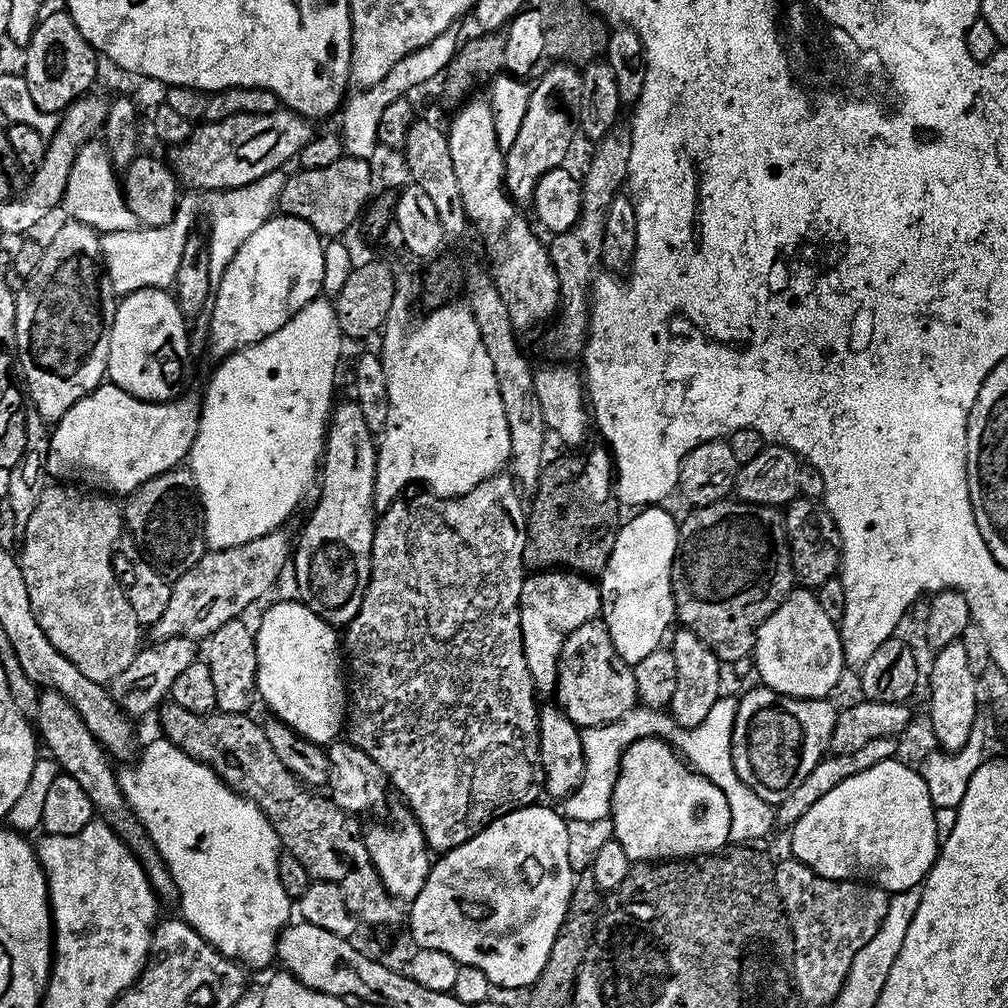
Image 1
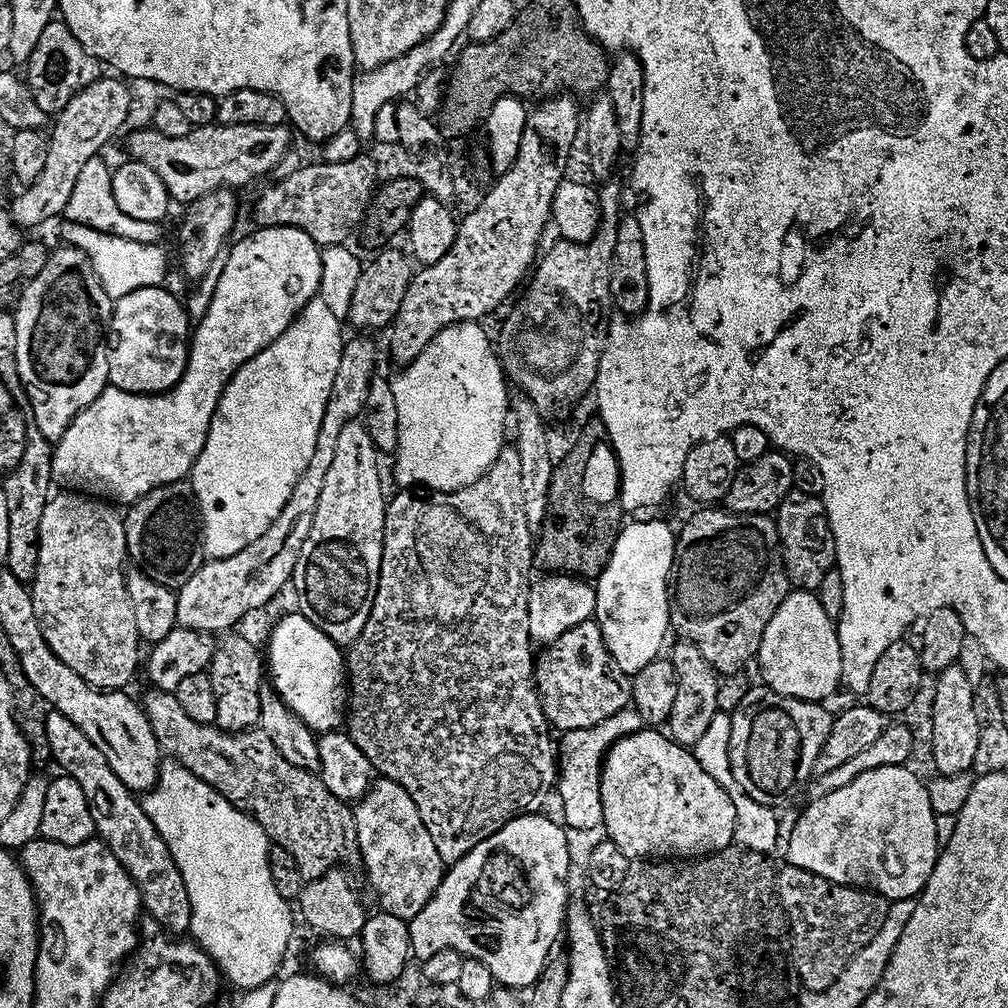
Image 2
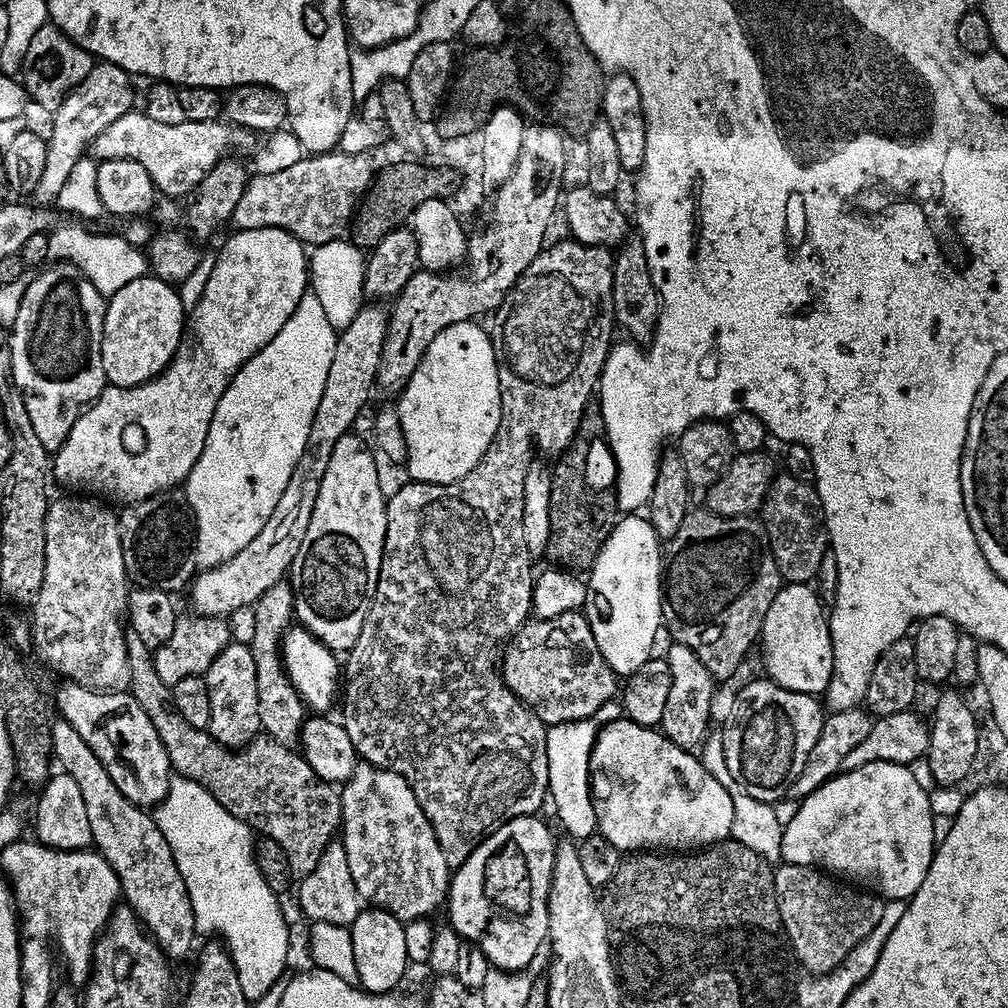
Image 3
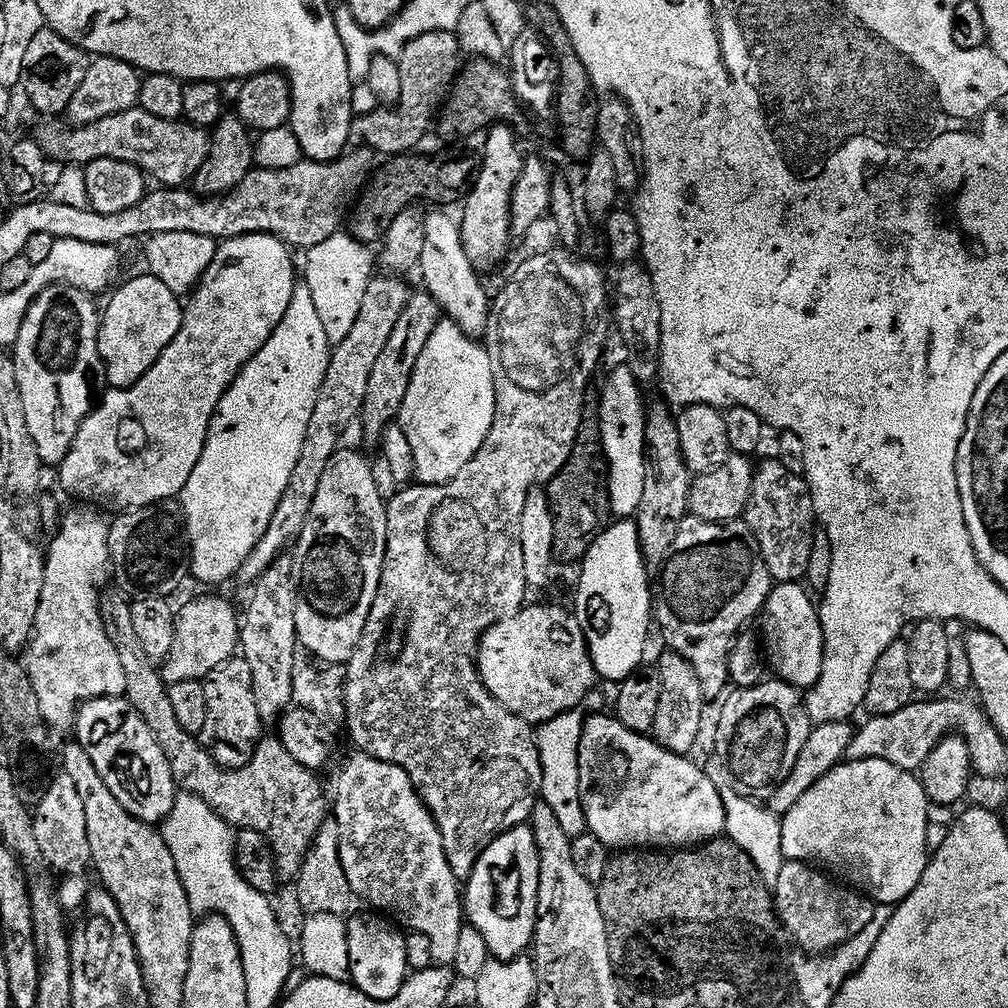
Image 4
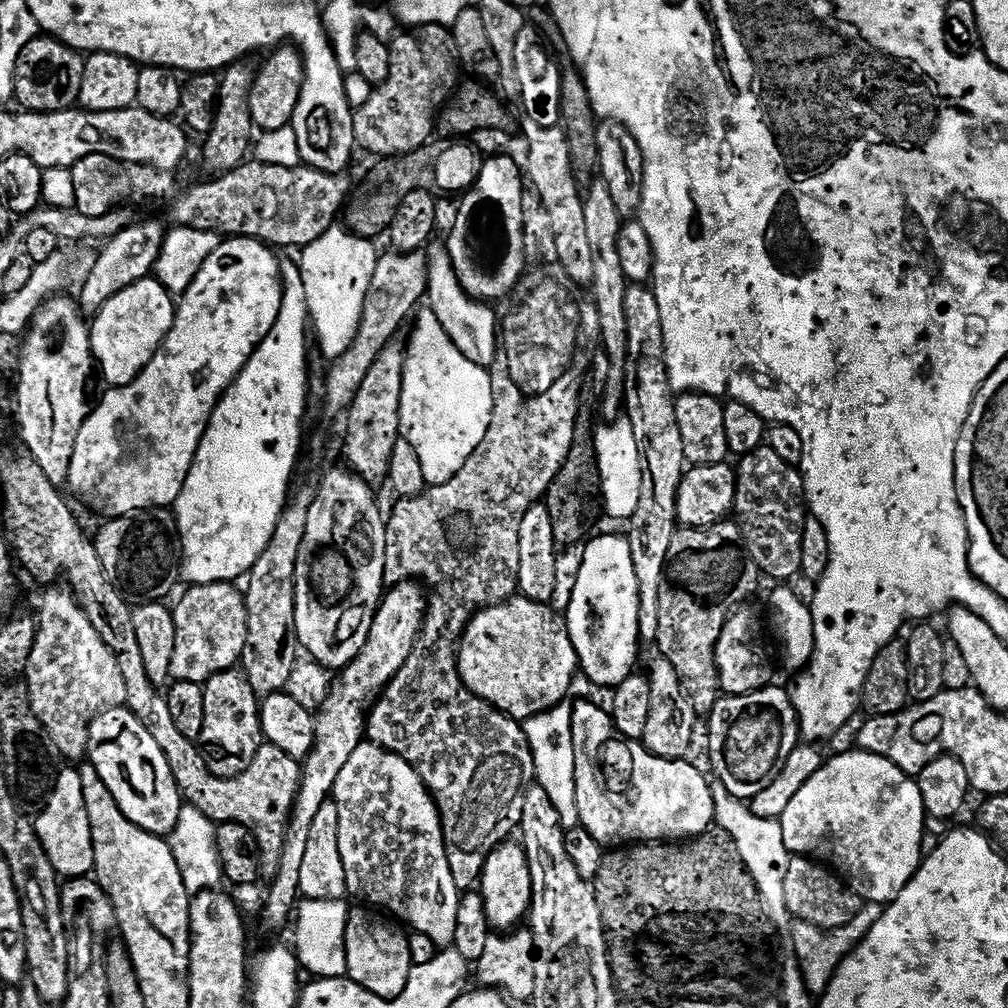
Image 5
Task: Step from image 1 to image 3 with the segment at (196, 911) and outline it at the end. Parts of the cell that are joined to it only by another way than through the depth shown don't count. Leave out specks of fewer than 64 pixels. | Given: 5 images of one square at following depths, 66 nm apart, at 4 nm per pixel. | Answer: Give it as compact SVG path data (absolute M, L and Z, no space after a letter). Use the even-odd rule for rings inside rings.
M181 778L173 779L168 797L155 809L154 819L174 854L176 865L182 874L182 882L186 882L197 933L201 937L219 937L232 957L238 970L238 982L242 982L242 992L250 1002L270 994L271 988L288 972L288 951L292 948L292 936L288 933L288 920L280 909L281 897L276 896L270 886L266 886L266 878L262 878L262 870L258 870L256 865L256 840L253 830L228 813L213 798L212 793L198 782Z

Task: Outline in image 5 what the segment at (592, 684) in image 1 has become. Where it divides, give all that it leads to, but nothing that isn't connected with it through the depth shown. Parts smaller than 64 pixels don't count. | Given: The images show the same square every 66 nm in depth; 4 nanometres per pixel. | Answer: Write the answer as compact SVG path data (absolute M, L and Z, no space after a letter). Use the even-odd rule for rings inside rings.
M517 594L500 604L491 604L472 617L460 637L458 663L464 685L475 696L493 704L499 712L504 712L512 720L521 722L567 701L572 679L578 676L580 667L580 659L576 657L574 642L568 633L567 619L547 603L539 604L538 601L528 600L523 594Z

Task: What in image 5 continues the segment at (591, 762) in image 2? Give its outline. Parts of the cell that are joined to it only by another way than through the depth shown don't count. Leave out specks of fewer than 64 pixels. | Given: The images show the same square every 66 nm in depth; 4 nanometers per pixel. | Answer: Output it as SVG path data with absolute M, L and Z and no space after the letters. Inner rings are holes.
M564 701L551 708L550 711L526 720L524 732L527 734L528 744L535 758L536 782L540 784L554 808L558 811L559 821L565 831L575 830L579 827L580 815L578 814L576 779L574 778L574 762L576 751L572 732L573 705Z

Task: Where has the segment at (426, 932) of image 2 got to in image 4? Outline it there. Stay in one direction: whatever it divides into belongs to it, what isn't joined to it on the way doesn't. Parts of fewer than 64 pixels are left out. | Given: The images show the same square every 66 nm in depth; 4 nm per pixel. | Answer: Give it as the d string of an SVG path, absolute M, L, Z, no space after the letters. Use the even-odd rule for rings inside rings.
M528 826L511 828L478 858L462 892L467 923L482 934L495 959L509 961L523 957L533 947L539 894L540 851L536 835Z

